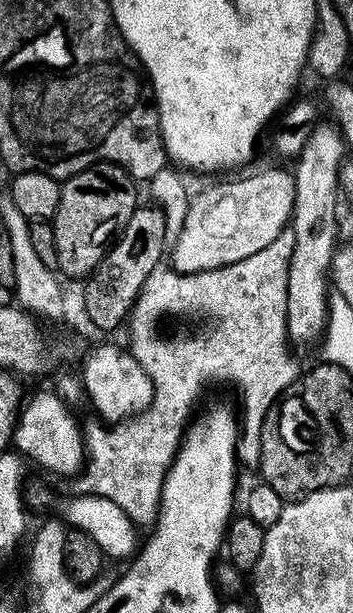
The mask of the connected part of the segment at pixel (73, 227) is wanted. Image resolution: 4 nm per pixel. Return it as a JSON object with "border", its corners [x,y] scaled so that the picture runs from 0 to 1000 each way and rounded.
{"border":[[[292,264],[258,268],[249,276],[210,284],[173,299],[164,343],[142,361],[153,375],[153,401],[164,401],[164,444],[173,452],[195,450],[204,457],[235,458],[261,449],[306,406],[329,396],[343,378],[368,362],[368,349],[380,349],[380,343],[391,338],[382,305],[388,307],[388,302],[365,287],[360,274]]]}

